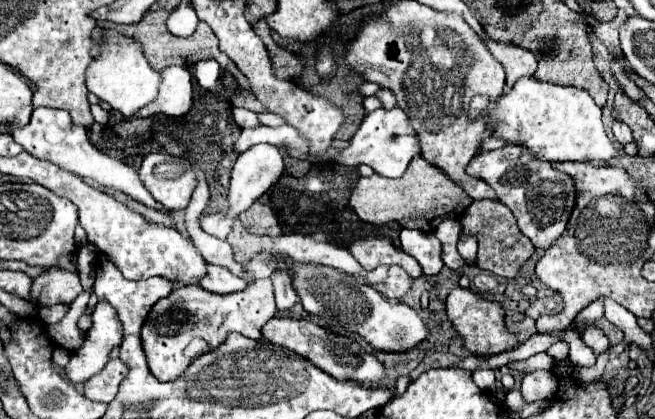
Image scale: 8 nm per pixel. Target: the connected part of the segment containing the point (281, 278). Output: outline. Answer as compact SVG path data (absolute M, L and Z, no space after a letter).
M282 270L282 272L274 272L272 280L274 280L274 294L276 294L276 306L278 310L288 310L290 306L294 306L294 302L298 300L296 290L292 288L292 276Z

